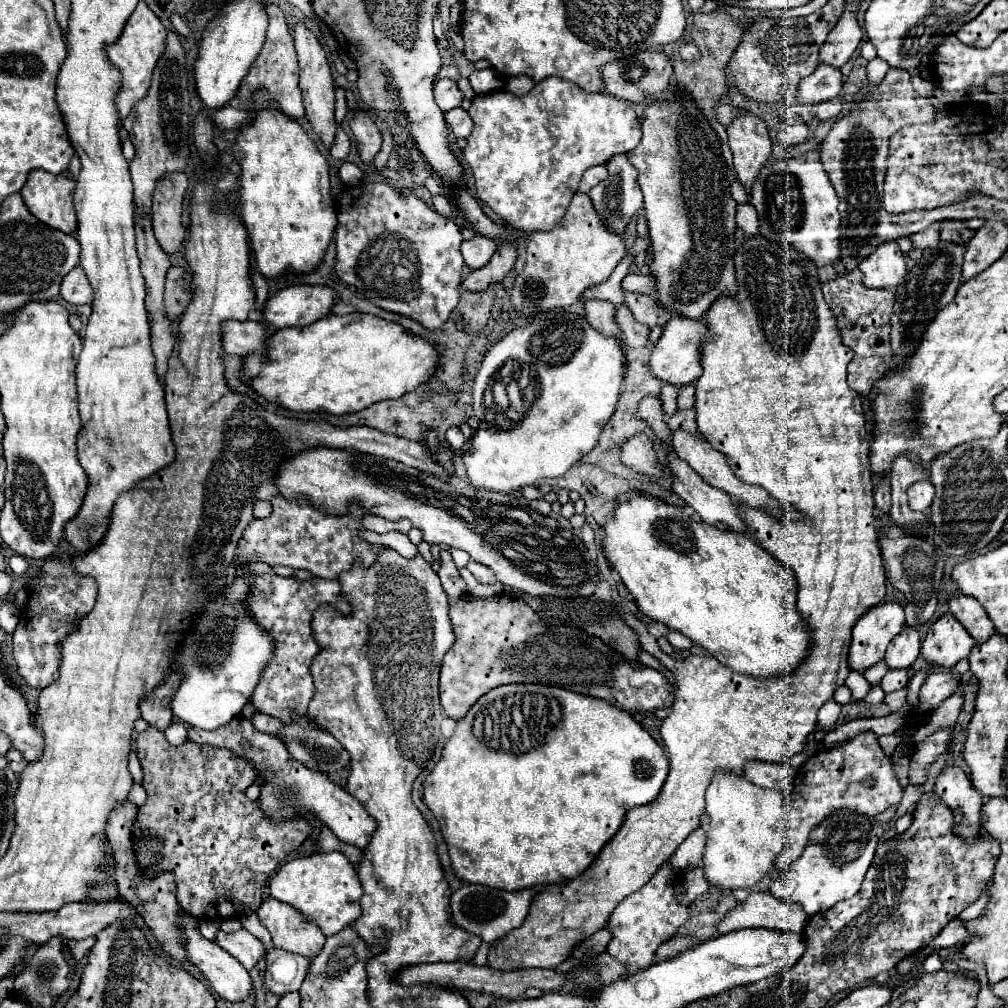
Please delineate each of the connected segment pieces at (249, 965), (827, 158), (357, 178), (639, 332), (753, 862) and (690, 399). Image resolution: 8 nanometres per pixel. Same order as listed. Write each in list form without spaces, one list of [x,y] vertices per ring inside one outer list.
[[[244,928],[238,932],[232,932],[232,934],[218,932],[216,944],[222,946],[226,952],[230,952],[234,958],[238,958],[238,962],[246,970],[252,970],[266,954],[264,944]]]
[[[888,70],[884,82],[880,86],[876,86],[876,90],[868,96],[868,100],[864,102],[862,98],[862,110],[856,108],[858,100],[854,102],[854,108],[850,112],[850,116],[840,118],[834,122],[834,126],[830,128],[828,136],[822,142],[822,164],[824,170],[830,176],[830,182],[840,198],[840,240],[842,240],[842,260],[838,260],[838,268],[836,274],[848,274],[854,268],[858,268],[858,264],[870,256],[870,252],[874,252],[874,248],[878,248],[878,244],[890,242],[890,240],[898,240],[902,236],[912,236],[914,232],[920,232],[922,228],[930,226],[932,222],[938,222],[936,210],[926,210],[926,212],[910,212],[910,214],[888,214],[884,210],[882,204],[882,182],[884,182],[884,174],[886,174],[886,160],[888,160],[888,138],[890,134],[898,132],[902,126],[910,126],[910,124],[920,124],[920,122],[932,122],[934,120],[934,106],[930,106],[928,100],[924,100],[910,84],[910,74],[906,70]]]
[[[342,162],[340,170],[338,170],[338,176],[340,180],[346,184],[346,186],[358,186],[362,182],[362,170],[356,166],[356,164],[350,164],[350,162]]]
[[[626,304],[618,306],[618,312],[614,314],[616,324],[622,330],[622,338],[630,348],[646,348],[648,346],[648,334],[650,328],[646,328],[644,324],[640,324],[638,320],[634,320],[632,312],[626,308]]]
[[[718,772],[706,790],[710,828],[702,856],[704,878],[720,890],[752,888],[774,870],[776,856],[786,844],[786,804],[778,790],[750,784],[744,776]]]
[[[694,384],[678,388],[678,410],[688,410],[694,406]]]

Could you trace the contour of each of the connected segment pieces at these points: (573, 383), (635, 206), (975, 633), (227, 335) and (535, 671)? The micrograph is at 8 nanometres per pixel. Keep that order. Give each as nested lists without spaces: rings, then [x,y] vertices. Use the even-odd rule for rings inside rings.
[[[566,310],[542,314],[526,326],[516,328],[508,336],[504,336],[486,352],[480,370],[474,376],[472,408],[480,424],[474,432],[470,450],[462,452],[470,484],[474,488],[510,494],[522,490],[524,486],[536,484],[536,480],[540,478],[558,478],[568,472],[574,462],[578,462],[598,444],[602,428],[612,418],[626,372],[622,364],[624,354],[618,340],[602,336],[586,322],[586,318]],[[502,374],[510,374],[510,380],[518,382],[524,410],[514,412],[512,408],[508,408],[506,416],[484,416],[484,390],[494,380],[500,380]]]
[[[618,154],[614,158],[610,158],[606,162],[606,168],[608,168],[608,178],[602,180],[600,184],[596,184],[588,196],[590,196],[590,202],[594,204],[598,216],[602,216],[602,222],[606,224],[606,228],[610,228],[610,232],[618,232],[620,236],[624,234],[630,218],[644,206],[642,202],[642,192],[636,184],[636,176],[638,172],[630,166],[626,154]]]
[[[952,596],[950,602],[950,612],[958,618],[958,622],[968,630],[968,634],[976,640],[976,644],[986,642],[990,636],[994,636],[996,628],[994,624],[988,620],[986,610],[978,604],[978,600],[968,598],[968,596]]]
[[[228,320],[222,324],[222,348],[226,354],[248,356],[264,354],[266,350],[266,328],[254,320]]]
[[[466,594],[450,606],[450,622],[456,640],[446,652],[440,670],[440,702],[444,714],[450,718],[464,718],[468,708],[480,696],[496,686],[512,682],[536,682],[566,688],[584,696],[602,698],[612,706],[630,712],[670,708],[674,700],[674,688],[662,672],[638,662],[626,662],[600,638],[592,638],[576,628],[554,632],[542,624],[538,614],[522,598],[506,594],[474,598]]]

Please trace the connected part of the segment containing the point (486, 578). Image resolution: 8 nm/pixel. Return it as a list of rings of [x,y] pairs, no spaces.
[[[468,562],[466,568],[474,574],[474,578],[476,578],[480,584],[494,584],[494,582],[496,582],[494,572],[490,572],[490,568],[486,568],[486,566],[478,564],[478,562]]]

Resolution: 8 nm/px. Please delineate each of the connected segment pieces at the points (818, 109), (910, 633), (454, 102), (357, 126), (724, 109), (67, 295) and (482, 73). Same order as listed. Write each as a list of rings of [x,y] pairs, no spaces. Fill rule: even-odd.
[[[834,98],[834,100],[828,100],[828,102],[820,102],[820,104],[814,104],[814,114],[818,120],[830,120],[830,118],[838,118],[842,114],[842,100],[840,98]]]
[[[904,628],[888,646],[884,662],[890,670],[894,668],[910,668],[910,664],[920,654],[920,636],[914,628]]]
[[[440,78],[440,80],[436,80],[436,84],[434,84],[434,100],[436,100],[436,104],[440,106],[440,110],[448,112],[448,110],[460,106],[462,100],[464,100],[464,96],[462,96],[462,92],[458,90],[458,86],[456,86],[454,80],[450,80],[450,78]]]
[[[360,108],[354,110],[354,116],[350,118],[350,128],[356,136],[358,142],[358,152],[362,156],[364,162],[372,162],[374,156],[378,154],[380,146],[382,146],[382,134],[376,128],[374,120]]]
[[[730,102],[716,104],[716,120],[720,124],[724,124],[724,126],[730,124],[730,120],[734,120],[734,114],[736,114],[736,110],[734,110],[734,106]]]
[[[76,266],[72,272],[66,274],[66,278],[62,280],[62,288],[60,294],[66,302],[80,306],[80,304],[92,304],[92,290],[90,290],[90,282],[86,280],[86,274],[82,272],[80,266]]]
[[[492,68],[476,70],[470,76],[470,84],[472,84],[476,94],[488,94],[488,92],[494,92],[494,90],[502,88],[502,78]]]

